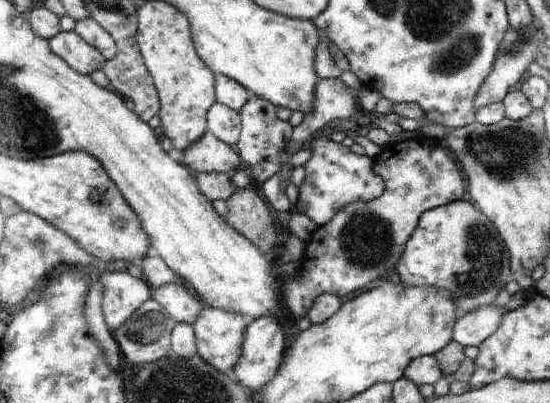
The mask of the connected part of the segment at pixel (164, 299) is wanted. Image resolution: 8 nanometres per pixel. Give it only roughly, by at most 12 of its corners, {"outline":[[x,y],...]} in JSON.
{"outline":[[173,282],[154,298],[175,323],[192,325],[202,311],[189,291]]}

